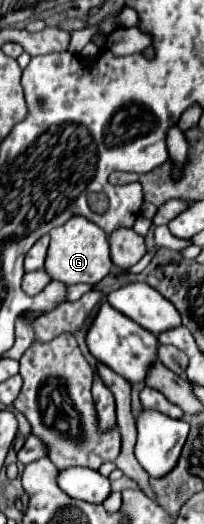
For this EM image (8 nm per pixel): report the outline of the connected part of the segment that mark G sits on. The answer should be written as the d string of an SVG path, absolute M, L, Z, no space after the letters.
M74 215L62 227L52 229L50 237L52 239L46 257L46 273L52 275L52 279L58 279L66 285L74 285L74 283L94 285L110 273L112 261L108 249L108 235L100 227L96 227L96 223L84 219L82 215Z

